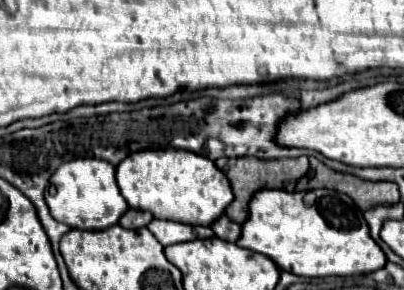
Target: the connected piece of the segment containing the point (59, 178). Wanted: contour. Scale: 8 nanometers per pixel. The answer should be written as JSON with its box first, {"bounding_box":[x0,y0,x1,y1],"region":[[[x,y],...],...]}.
{"bounding_box":[45,158,129,230],"region":[[[77,158],[61,164],[49,180],[45,202],[57,222],[81,230],[105,230],[115,226],[125,210],[129,210],[115,180],[115,166],[97,158]]]}

